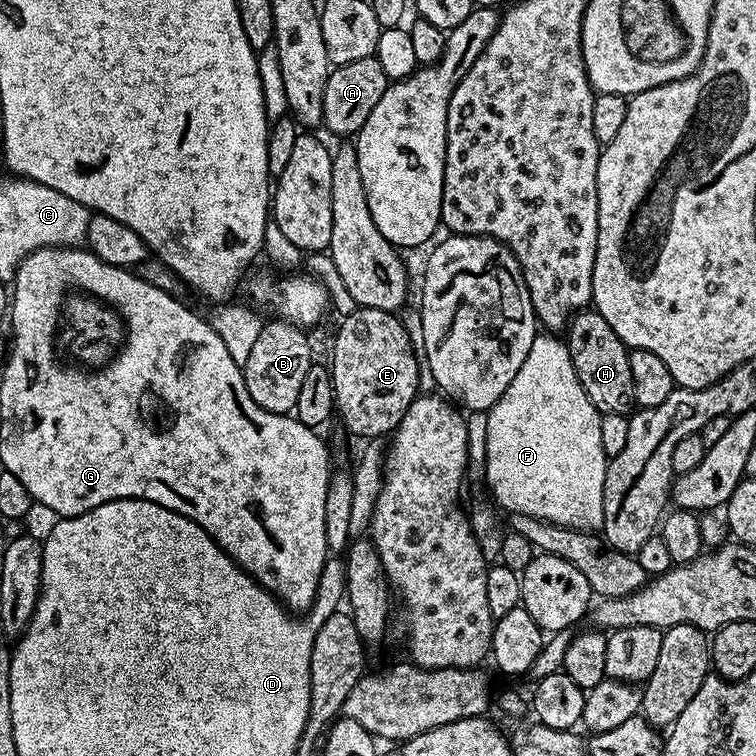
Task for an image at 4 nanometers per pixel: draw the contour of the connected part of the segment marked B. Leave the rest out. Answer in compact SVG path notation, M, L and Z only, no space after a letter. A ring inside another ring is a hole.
M281 318L274 320L273 324L265 323L264 329L251 348L250 358L243 367L244 381L246 390L250 390L250 398L254 398L254 402L258 402L258 406L262 406L267 412L288 414L296 407L302 382L306 379L306 370L310 370L310 366L314 363L314 356L312 356L312 344L308 341L307 334L309 333L303 327L297 327Z

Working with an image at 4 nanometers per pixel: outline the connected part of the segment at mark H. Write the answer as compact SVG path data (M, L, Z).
M581 310L568 322L566 343L574 362L574 374L578 374L578 382L582 382L582 390L586 390L586 398L590 398L597 412L628 416L637 407L634 377L630 374L630 349L610 330L610 322L595 310Z

